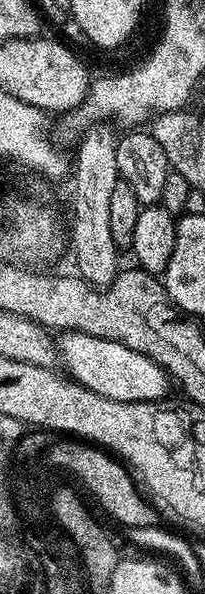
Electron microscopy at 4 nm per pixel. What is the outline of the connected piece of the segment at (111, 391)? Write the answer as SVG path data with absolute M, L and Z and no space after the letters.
M64 331L57 336L56 346L61 366L66 366L65 374L92 393L100 393L100 397L108 397L112 401L124 401L125 403L128 401L157 403L165 400L166 390L172 387L172 380L163 367L156 365L147 355L128 349L128 345L120 345L120 341L108 341L79 331Z

